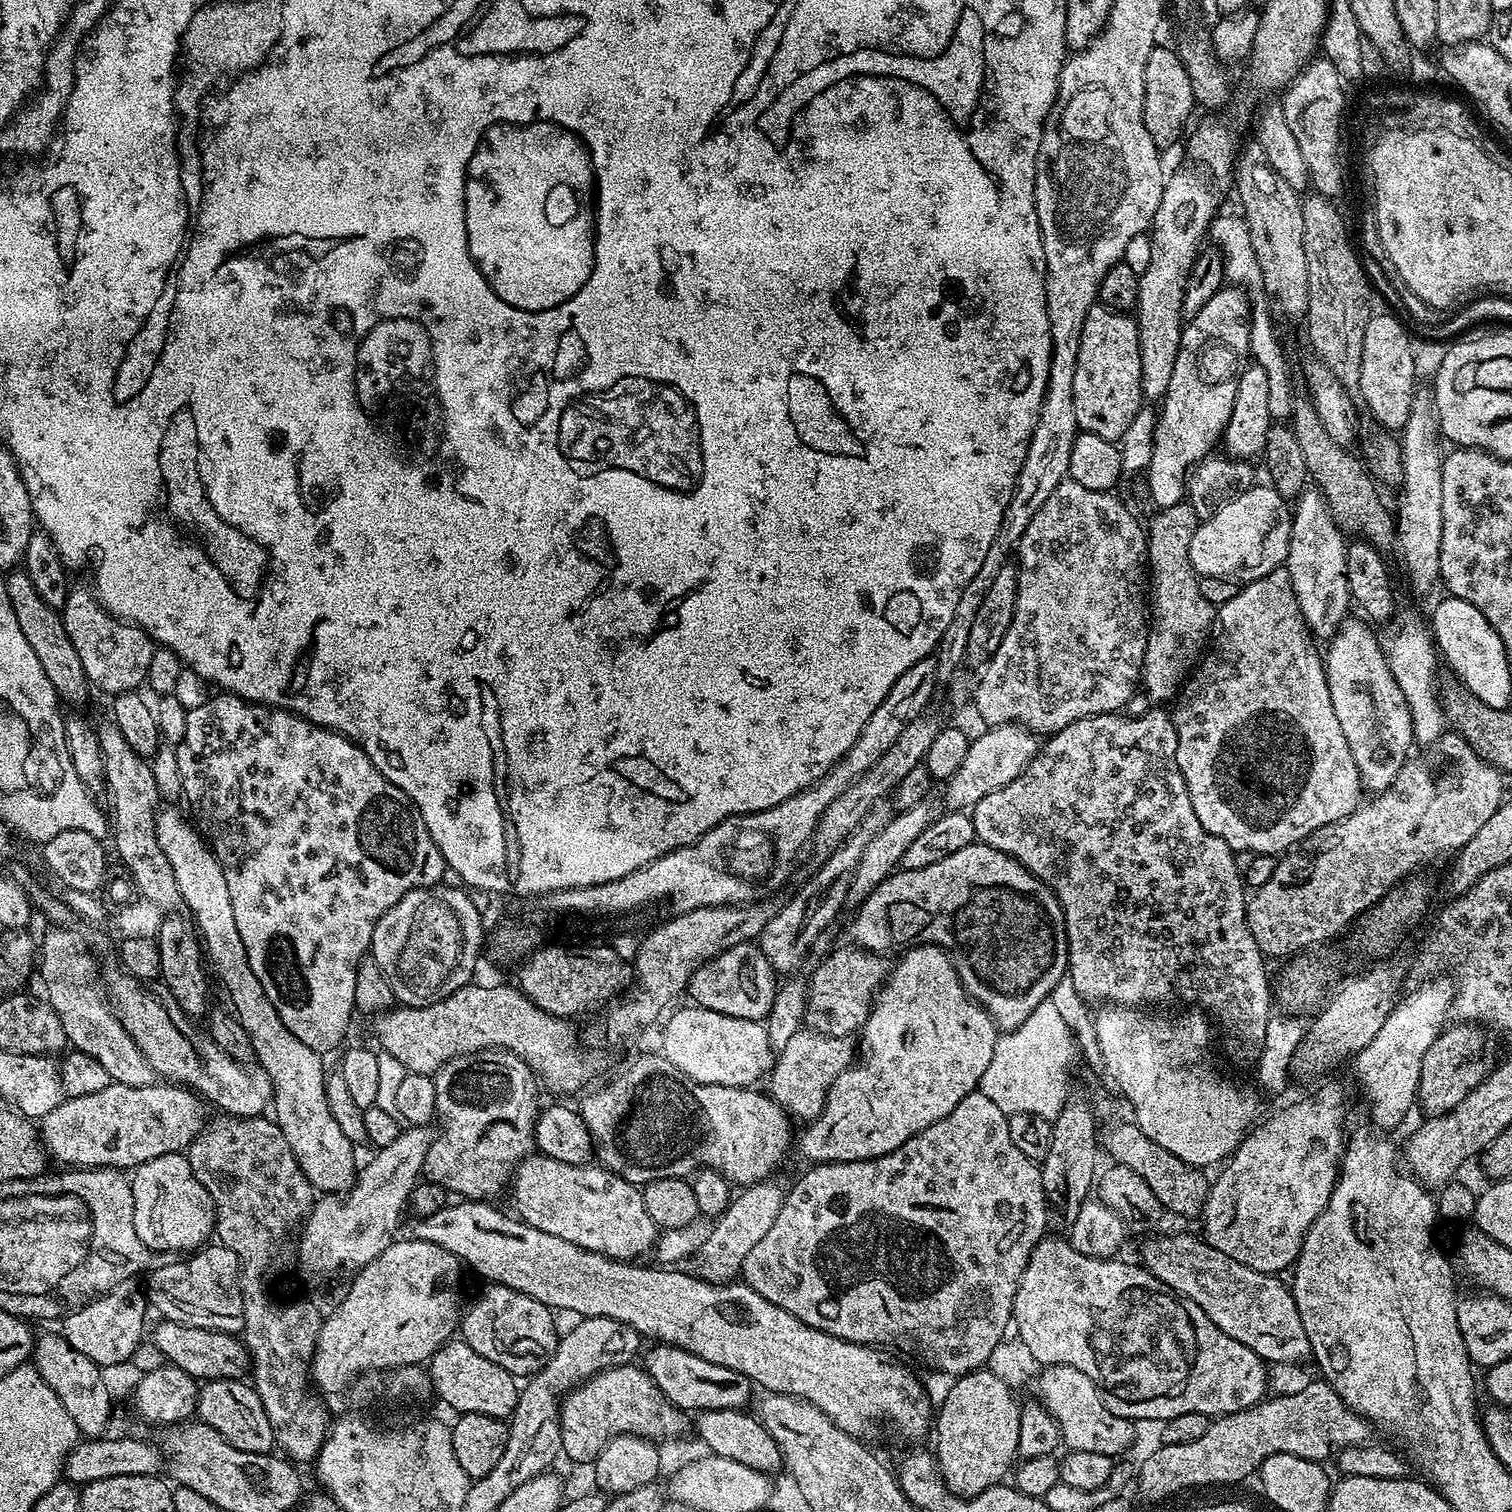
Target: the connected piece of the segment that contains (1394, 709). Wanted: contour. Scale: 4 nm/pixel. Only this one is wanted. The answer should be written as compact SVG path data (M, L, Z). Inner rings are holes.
M1353 618L1345 619L1344 623L1340 625L1338 631L1336 631L1331 640L1327 641L1326 648L1328 653L1323 653L1322 659L1324 661L1324 673L1326 674L1326 682L1330 686L1330 702L1334 702L1334 714L1338 717L1338 726L1342 726L1342 734L1346 734L1346 746L1350 746L1350 754L1354 756L1354 766L1358 768L1358 774L1360 775L1360 783L1365 789L1369 788L1369 793L1379 794L1385 792L1387 788L1394 782L1394 778L1398 778L1398 770L1402 770L1405 760L1410 755L1410 749L1413 747L1414 737L1412 735L1412 715L1408 710L1408 703L1406 702L1402 690L1396 682L1394 682L1394 676L1390 674L1390 666L1386 662L1384 652L1380 648L1380 637L1375 631L1371 632L1367 628L1369 625L1365 623L1363 619L1352 620Z

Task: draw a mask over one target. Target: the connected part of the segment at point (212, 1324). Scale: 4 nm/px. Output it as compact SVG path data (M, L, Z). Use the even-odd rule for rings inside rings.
M212 1242L193 1251L187 1259L177 1260L180 1260L177 1264L151 1269L152 1277L146 1287L149 1305L155 1311L157 1308L161 1312L159 1315L166 1320L215 1332L239 1333L244 1327L244 1303L240 1289L242 1269L234 1250Z

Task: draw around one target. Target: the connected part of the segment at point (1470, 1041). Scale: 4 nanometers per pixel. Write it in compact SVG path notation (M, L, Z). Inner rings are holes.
M1452 1022L1434 1038L1430 1050L1426 1050L1426 1058L1422 1058L1416 1091L1418 1108L1425 1112L1425 1117L1445 1116L1490 1075L1498 1063L1498 1057L1492 1053L1488 1036L1489 1029L1475 1022Z

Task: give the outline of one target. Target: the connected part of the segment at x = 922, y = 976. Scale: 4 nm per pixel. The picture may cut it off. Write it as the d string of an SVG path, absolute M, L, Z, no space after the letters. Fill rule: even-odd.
M918 944L909 947L905 952L908 953L897 964L891 965L887 980L876 993L872 1013L868 1015L868 1020L862 1029L862 1035L859 1037L859 1039L861 1038L860 1044L858 1040L858 1055L855 1057L854 1063L845 1068L842 1074L838 1074L838 1078L832 1083L828 1091L828 1101L824 1104L822 1114L805 1127L808 1129L801 1136L799 1133L798 1148L800 1144L801 1154L812 1164L873 1160L898 1150L898 1146L902 1146L922 1130L934 1126L934 1122L946 1118L946 1114L950 1114L950 1110L954 1110L954 1106L958 1106L958 1102L962 1102L962 1098L966 1098L971 1092L977 1091L980 1087L982 1074L986 1074L986 1066L990 1066L990 1057L994 1055L994 1042L998 1035L996 1023L992 1021L992 1015L977 1000L972 999L972 995L964 989L956 973L956 967L952 964L951 956L937 944Z

